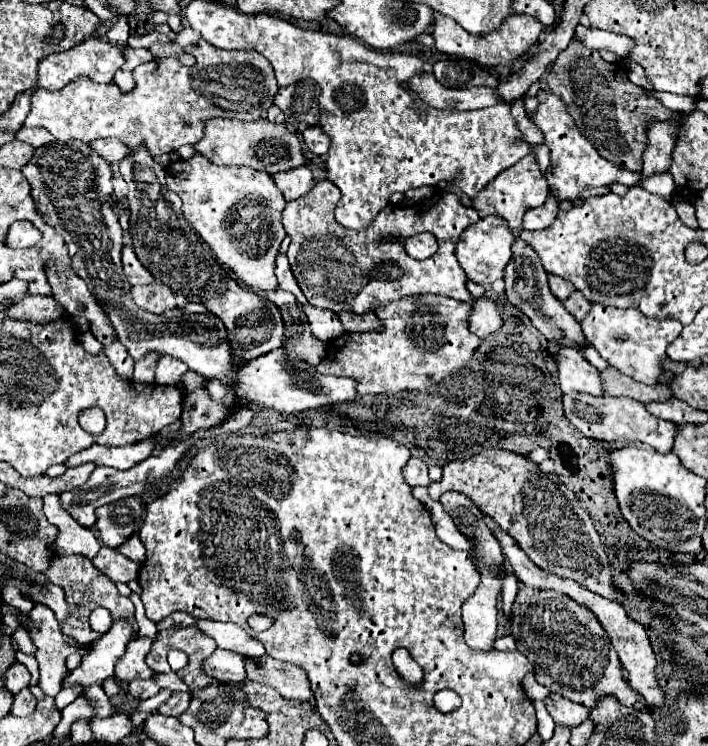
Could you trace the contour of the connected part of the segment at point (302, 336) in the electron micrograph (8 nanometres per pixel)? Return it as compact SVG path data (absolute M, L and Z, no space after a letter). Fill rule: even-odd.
M281 288L267 292L267 298L271 302L275 302L283 314L285 336L287 336L283 348L287 350L289 358L293 358L293 360L301 358L301 360L307 360L309 364L317 366L325 358L325 344L321 344L311 334L303 306L295 300L295 296L291 292L285 292Z

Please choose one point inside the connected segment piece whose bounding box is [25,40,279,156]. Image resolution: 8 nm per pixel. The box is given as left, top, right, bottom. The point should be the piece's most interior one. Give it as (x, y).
(168, 107)

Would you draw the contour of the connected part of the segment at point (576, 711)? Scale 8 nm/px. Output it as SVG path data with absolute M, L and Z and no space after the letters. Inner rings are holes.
M551 694L551 698L545 702L549 714L553 716L555 724L567 724L567 726L579 726L589 718L589 708L581 706L577 702L567 700L561 694Z

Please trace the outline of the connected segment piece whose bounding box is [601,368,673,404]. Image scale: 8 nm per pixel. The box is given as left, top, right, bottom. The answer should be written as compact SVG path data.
M603 370L603 386L605 386L605 394L609 396L627 396L633 400L639 400L643 404L649 402L665 402L669 398L673 398L673 392L667 384L655 384L655 386L645 386L641 382L635 382L633 378L621 374L619 370Z

